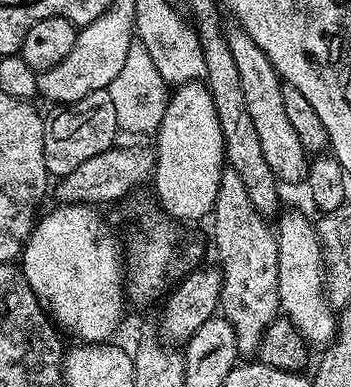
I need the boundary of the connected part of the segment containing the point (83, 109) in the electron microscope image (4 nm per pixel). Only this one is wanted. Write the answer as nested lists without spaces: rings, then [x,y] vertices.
[[[108,90],[91,92],[83,96],[83,100],[58,105],[54,110],[57,111],[45,118],[43,132],[43,160],[50,175],[64,176],[75,172],[75,168],[91,160],[91,156],[114,149],[116,142],[113,141],[119,137],[119,131],[115,120],[115,103]]]

